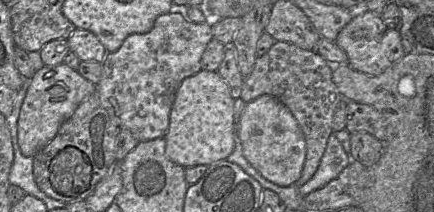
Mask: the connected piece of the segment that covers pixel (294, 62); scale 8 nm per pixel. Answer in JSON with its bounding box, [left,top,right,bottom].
[240,41,343,187]

